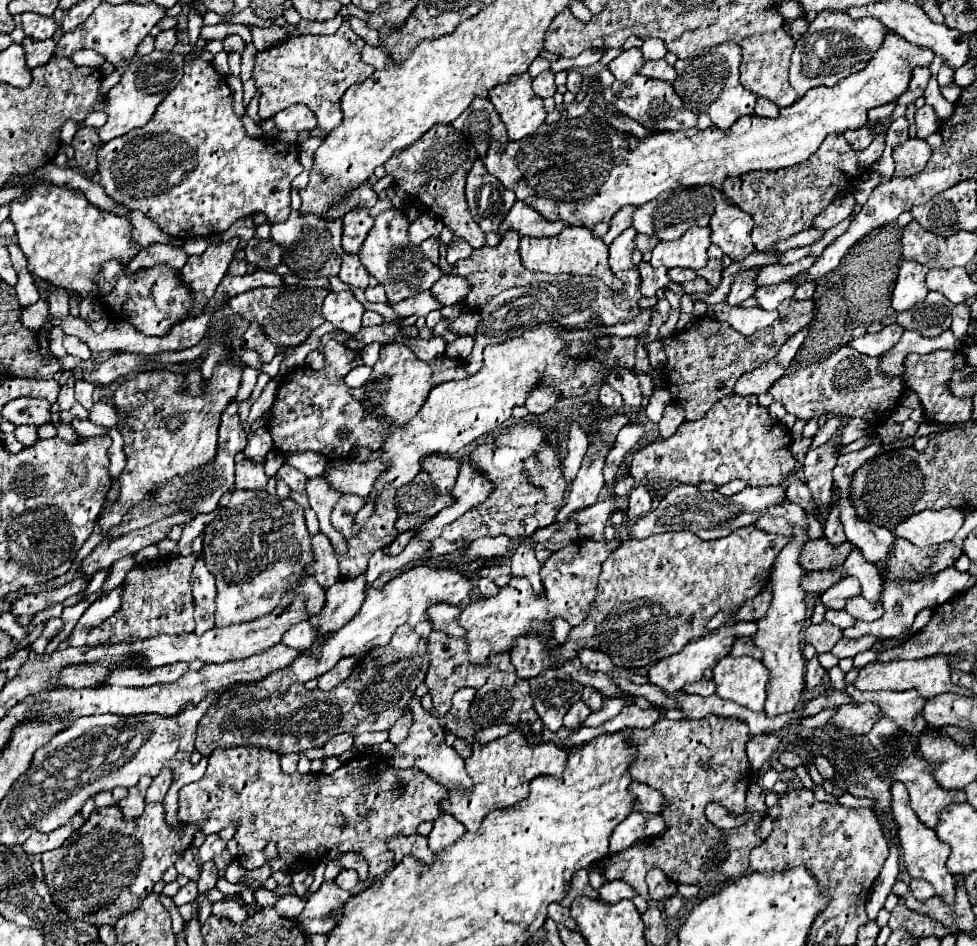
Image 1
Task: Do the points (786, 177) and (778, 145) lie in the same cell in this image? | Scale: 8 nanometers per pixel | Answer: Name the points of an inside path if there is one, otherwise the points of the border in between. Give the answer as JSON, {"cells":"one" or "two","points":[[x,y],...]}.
{"cells":"two","points":[[730,176],[737,177],[747,172],[771,171],[801,164],[801,162],[808,160],[814,155],[823,143],[823,140],[832,134]]}

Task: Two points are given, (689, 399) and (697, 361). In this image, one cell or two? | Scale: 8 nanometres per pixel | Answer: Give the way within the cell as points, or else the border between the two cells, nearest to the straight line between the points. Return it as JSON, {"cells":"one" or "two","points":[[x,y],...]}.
{"cells":"one","points":[[703,384]]}

